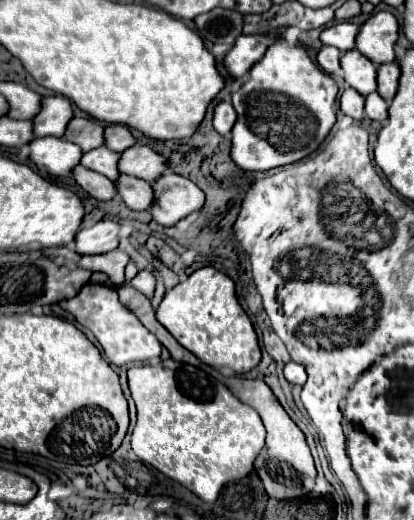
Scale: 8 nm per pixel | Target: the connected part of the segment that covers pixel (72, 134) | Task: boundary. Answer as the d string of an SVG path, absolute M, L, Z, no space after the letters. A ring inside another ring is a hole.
M73 118L67 124L63 138L77 144L81 150L91 150L103 144L103 122L93 118Z

